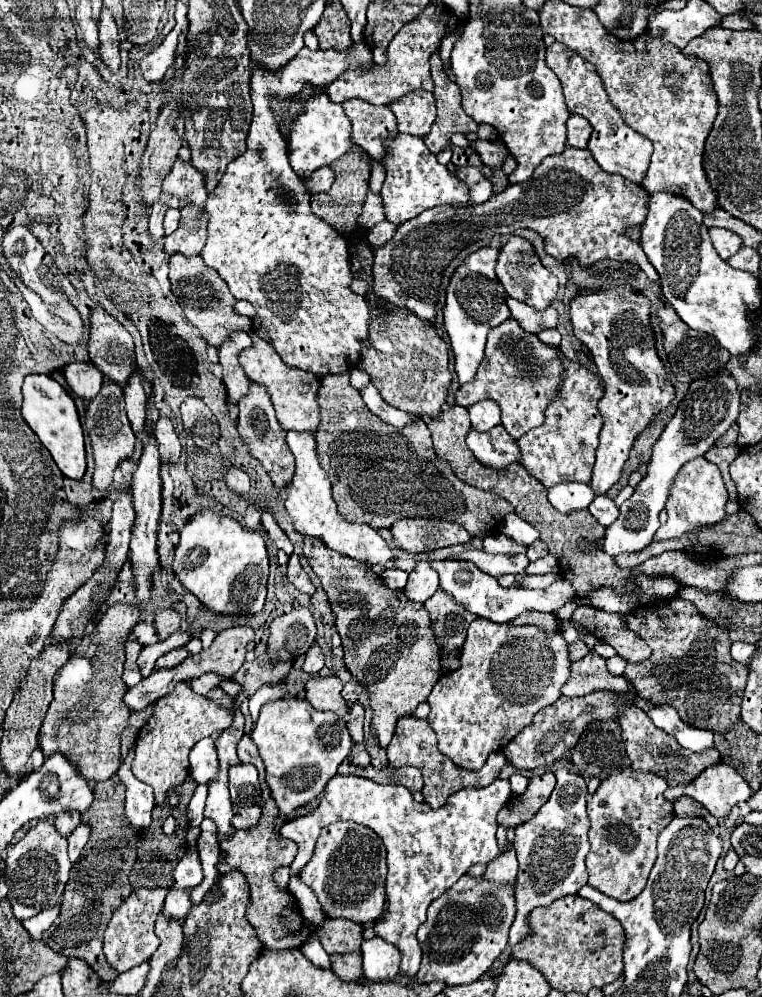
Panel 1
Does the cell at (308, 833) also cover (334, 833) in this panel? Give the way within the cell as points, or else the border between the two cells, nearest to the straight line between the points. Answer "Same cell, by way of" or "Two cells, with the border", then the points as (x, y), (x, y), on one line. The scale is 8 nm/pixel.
Two cells, with the border (299, 872), (313, 857), (317, 840), (325, 826), (338, 821), (351, 821), (365, 825), (367, 828), (372, 828), (374, 832)

